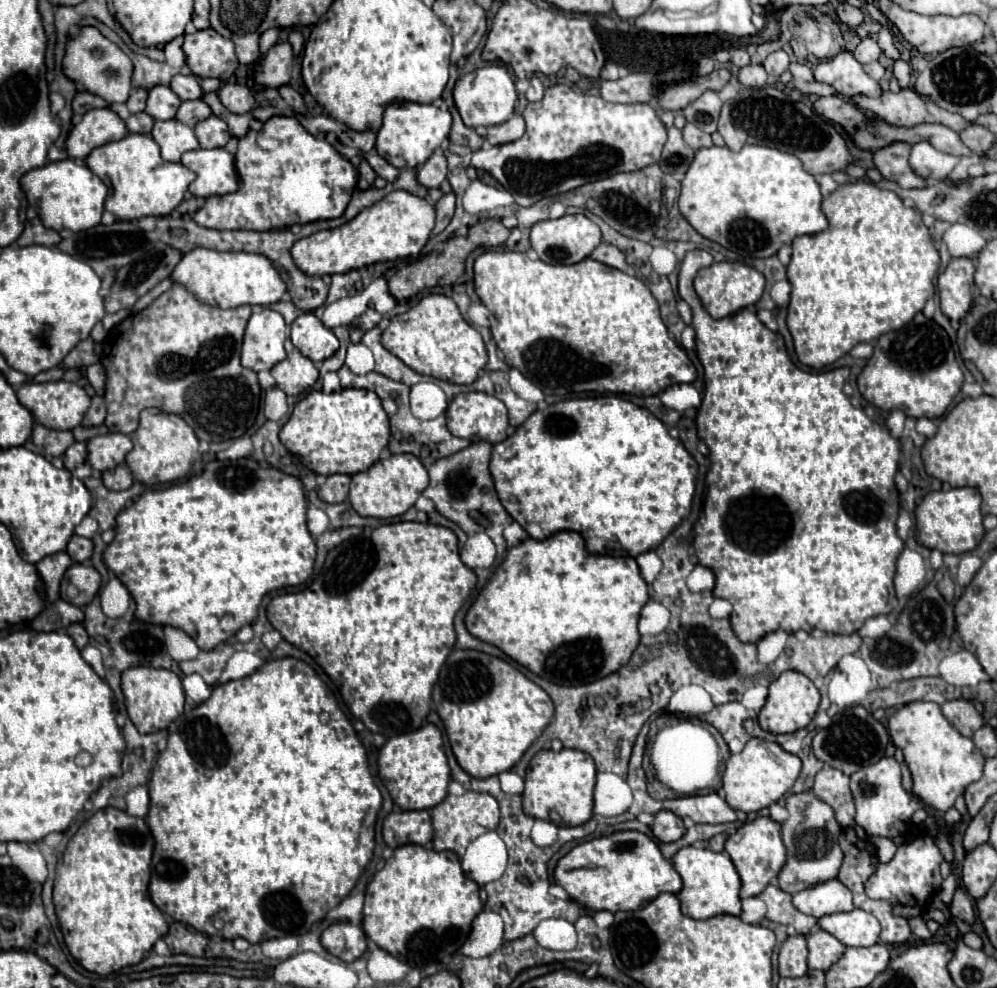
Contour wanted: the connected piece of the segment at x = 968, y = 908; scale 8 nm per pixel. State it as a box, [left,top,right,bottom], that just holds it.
[950,889,974,923]

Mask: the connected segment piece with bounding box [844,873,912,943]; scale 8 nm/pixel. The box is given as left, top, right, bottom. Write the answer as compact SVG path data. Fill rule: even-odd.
M850 873L846 877L846 887L854 895L854 907L870 911L880 922L882 943L904 943L911 936L912 932L906 919L896 917L892 913L892 905L888 901L874 901L864 891L864 879L856 873Z

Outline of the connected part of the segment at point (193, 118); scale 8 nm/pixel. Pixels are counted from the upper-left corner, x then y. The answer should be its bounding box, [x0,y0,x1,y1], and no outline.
[176,99,212,125]

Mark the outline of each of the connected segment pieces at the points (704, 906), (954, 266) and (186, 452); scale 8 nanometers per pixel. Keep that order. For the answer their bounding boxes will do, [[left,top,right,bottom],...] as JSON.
[[672,847,740,919],[938,257,974,321],[126,409,198,483]]

